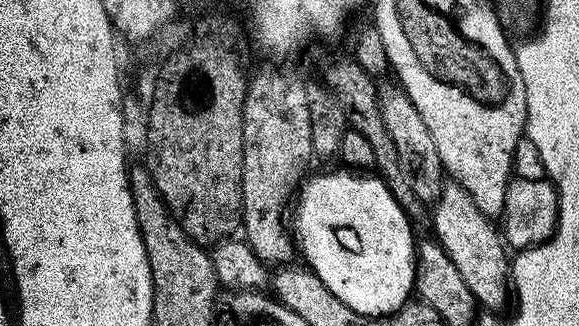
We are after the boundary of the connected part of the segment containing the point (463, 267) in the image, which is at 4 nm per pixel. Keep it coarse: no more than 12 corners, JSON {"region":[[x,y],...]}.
{"region":[[454,182],[433,201],[434,239],[484,309],[509,300],[509,252]]}

